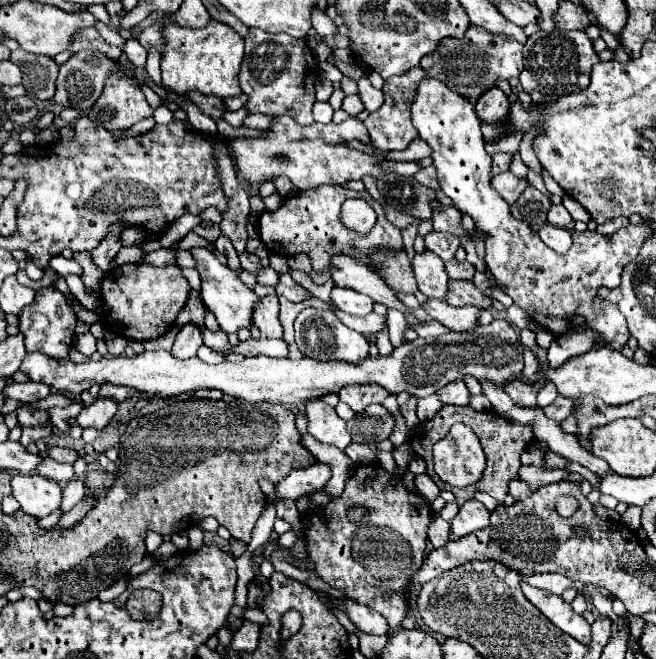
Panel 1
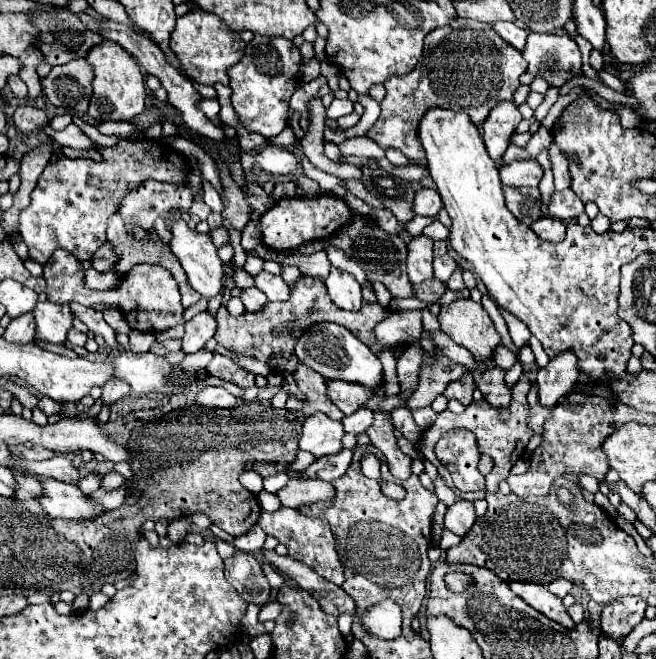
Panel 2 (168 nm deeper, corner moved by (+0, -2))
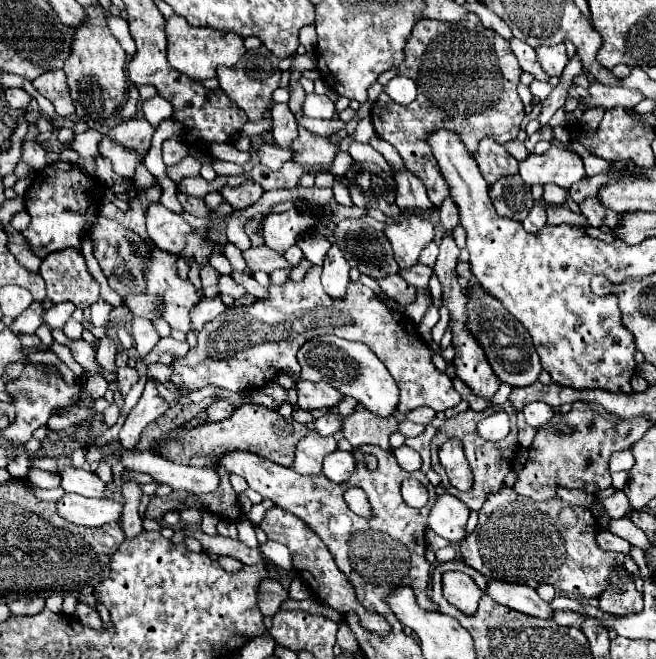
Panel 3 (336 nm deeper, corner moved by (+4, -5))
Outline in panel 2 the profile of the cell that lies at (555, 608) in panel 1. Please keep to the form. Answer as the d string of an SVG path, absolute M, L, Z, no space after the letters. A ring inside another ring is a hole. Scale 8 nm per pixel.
M509 582L509 588L519 598L523 598L529 606L533 606L535 610L539 610L547 618L555 620L563 628L573 628L575 626L573 620L567 614L567 610L565 610L561 598L553 596L545 586L541 586L541 584L527 584L527 582Z

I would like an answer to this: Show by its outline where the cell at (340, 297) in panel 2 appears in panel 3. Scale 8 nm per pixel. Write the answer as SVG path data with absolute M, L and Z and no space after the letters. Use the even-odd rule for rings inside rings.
M331 247L325 263L323 263L323 289L327 291L327 295L331 295L333 299L343 299L347 285L351 283L349 279L349 263L343 259L343 253L339 251L339 247Z

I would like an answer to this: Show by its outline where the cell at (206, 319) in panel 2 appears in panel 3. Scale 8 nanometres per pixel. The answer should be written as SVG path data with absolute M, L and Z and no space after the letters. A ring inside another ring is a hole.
M207 297L207 299L199 301L199 303L197 303L197 307L191 311L193 331L195 331L195 333L199 333L199 331L205 327L205 323L213 321L215 317L219 317L225 309L227 309L227 307L223 305L223 301L221 301L219 297L215 297L215 299L209 299L209 297Z

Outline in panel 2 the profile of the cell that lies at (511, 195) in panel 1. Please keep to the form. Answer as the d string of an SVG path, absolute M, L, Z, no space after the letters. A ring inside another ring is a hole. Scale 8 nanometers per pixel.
M517 160L499 172L505 186L539 186L543 178L543 166L537 160Z

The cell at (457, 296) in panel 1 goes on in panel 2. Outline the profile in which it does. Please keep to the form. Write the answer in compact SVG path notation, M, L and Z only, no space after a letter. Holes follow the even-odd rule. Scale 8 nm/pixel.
M431 278L431 280L425 280L423 284L413 284L413 296L425 304L431 304L435 302L441 294L445 292L445 286L443 282Z

